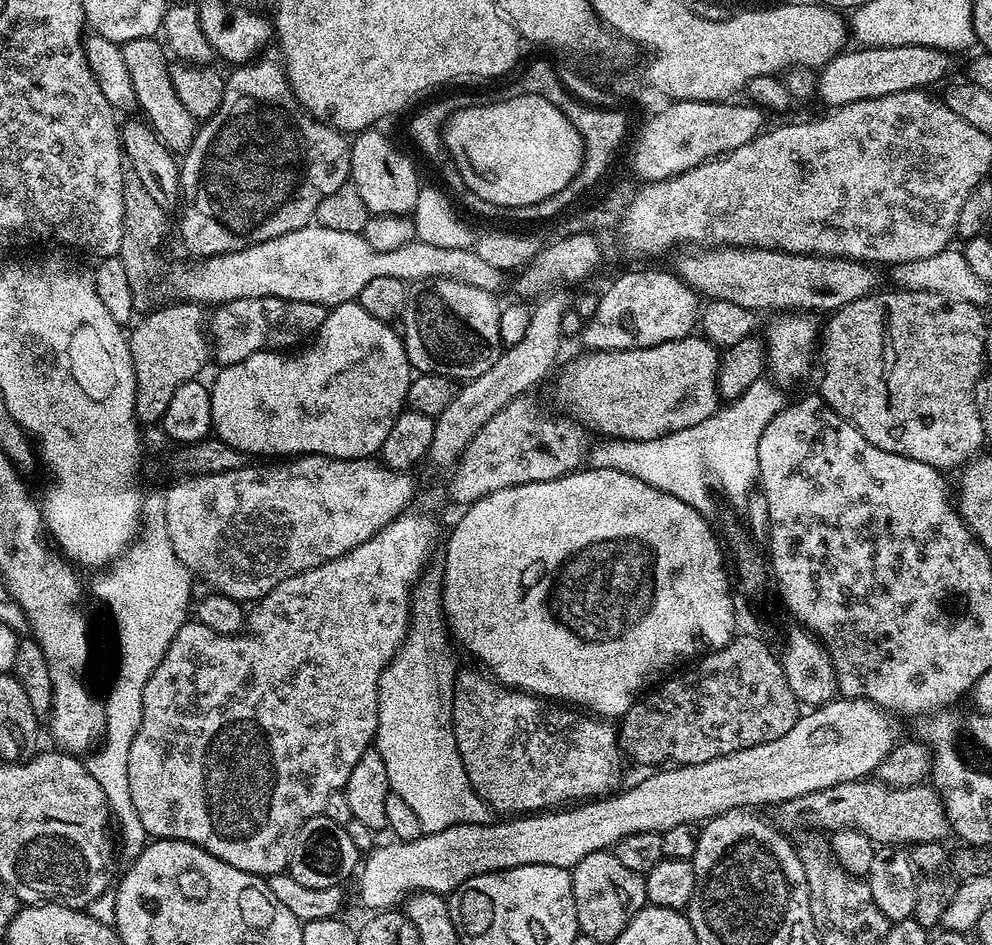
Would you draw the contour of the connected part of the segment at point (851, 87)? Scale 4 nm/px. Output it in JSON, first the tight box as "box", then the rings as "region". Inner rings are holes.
{"box":[816,44,953,110],"region":[[[903,44],[893,48],[860,46],[857,49],[857,52],[841,52],[829,64],[819,69],[820,81],[817,82],[816,88],[820,91],[821,102],[829,104],[829,109],[835,110],[843,104],[880,98],[894,92],[927,89],[927,84],[939,82],[940,72],[948,72],[952,68],[953,57],[943,48]]]}

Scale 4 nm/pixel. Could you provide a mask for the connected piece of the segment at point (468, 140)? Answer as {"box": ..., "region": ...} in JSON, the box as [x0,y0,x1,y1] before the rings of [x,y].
{"box":[442,95,584,206],"region":[[[515,95],[497,104],[457,107],[442,128],[442,143],[450,160],[452,156],[456,163],[468,192],[498,206],[525,206],[559,197],[569,187],[584,158],[580,131],[569,122],[565,113],[541,96]]]}

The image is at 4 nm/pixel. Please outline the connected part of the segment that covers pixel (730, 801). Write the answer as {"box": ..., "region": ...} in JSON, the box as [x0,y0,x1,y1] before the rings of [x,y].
{"box":[355,714,816,910],"region":[[[802,714],[780,738],[749,744],[746,750],[733,751],[709,762],[671,767],[670,772],[652,776],[613,800],[592,798],[569,807],[570,810],[524,814],[505,819],[506,822],[454,825],[420,835],[408,843],[380,844],[363,857],[355,877],[356,892],[362,907],[385,910],[399,905],[413,893],[449,895],[470,877],[482,873],[503,872],[524,865],[552,865],[570,870],[582,858],[609,849],[626,834],[661,833],[672,826],[707,822],[724,812],[759,808],[764,804],[778,806],[782,804],[778,796],[790,799],[794,792],[778,794],[776,776],[784,776],[786,762],[800,760],[810,764],[810,754],[816,754],[816,724],[808,724],[808,718]]]}

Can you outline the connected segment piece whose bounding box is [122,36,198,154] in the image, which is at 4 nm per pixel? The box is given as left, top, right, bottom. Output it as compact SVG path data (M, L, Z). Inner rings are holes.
M151 36L131 40L122 46L122 58L126 58L126 70L130 70L130 82L134 82L139 111L144 111L143 119L152 125L152 131L169 152L181 154L191 146L198 124L179 102L171 84L170 64L164 61L164 56L166 52L161 41Z

